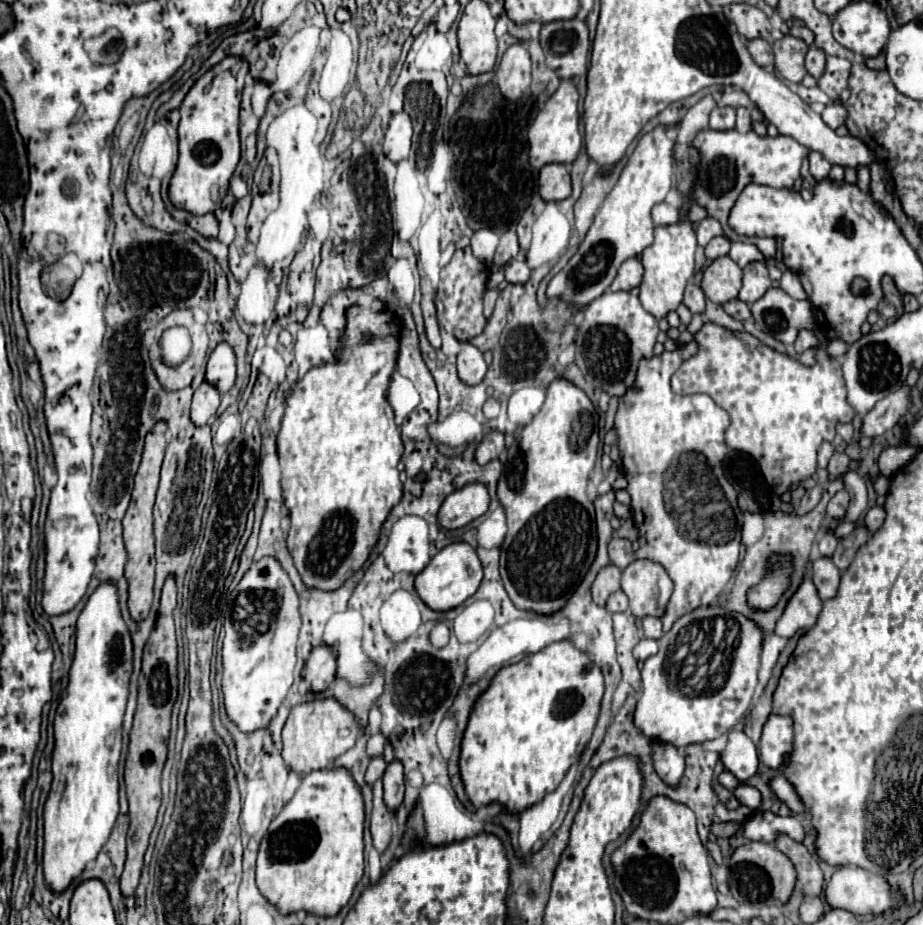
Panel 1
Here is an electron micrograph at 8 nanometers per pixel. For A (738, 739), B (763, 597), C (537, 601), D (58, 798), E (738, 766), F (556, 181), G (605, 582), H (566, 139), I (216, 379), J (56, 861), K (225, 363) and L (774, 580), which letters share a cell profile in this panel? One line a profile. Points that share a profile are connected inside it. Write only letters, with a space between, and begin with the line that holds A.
A E
B L
C
D J
F
G
H
I K

